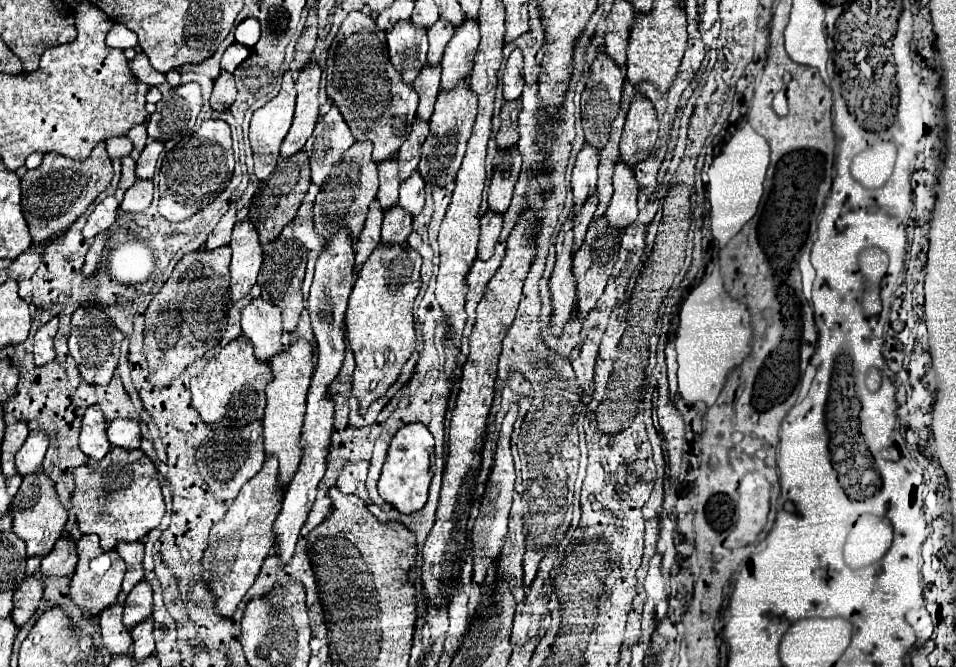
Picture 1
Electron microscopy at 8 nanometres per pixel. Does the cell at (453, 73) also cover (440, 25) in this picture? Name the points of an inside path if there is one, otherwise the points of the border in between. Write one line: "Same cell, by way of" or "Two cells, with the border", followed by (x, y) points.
Two cells, with the border (440, 65), (445, 48), (447, 47), (449, 40), (451, 40), (451, 38), (453, 37), (453, 34), (455, 34), (456, 29)

